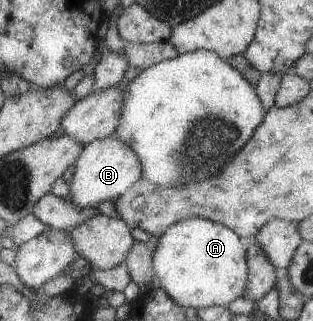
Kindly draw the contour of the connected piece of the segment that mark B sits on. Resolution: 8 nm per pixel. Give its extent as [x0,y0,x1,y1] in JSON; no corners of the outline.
[69,133,141,209]

